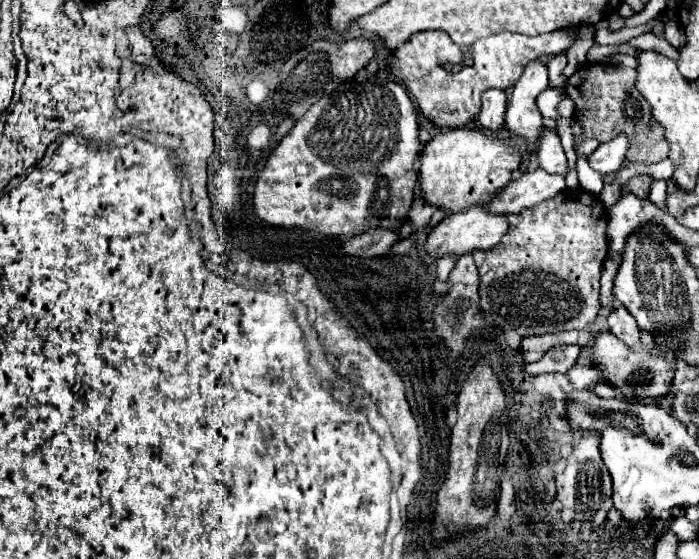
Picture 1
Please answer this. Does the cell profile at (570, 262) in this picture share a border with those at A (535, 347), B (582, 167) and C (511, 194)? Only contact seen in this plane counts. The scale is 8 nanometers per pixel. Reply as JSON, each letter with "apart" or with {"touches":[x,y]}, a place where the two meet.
{"A":{"touches":[555,332]},"B":{"touches":[589,193]},"C":{"touches":[537,204]}}

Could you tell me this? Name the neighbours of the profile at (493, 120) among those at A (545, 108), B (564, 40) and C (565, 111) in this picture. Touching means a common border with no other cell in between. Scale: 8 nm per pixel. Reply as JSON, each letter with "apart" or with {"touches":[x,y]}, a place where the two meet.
{"A":"apart","B":{"touches":[482,96]},"C":"apart"}

